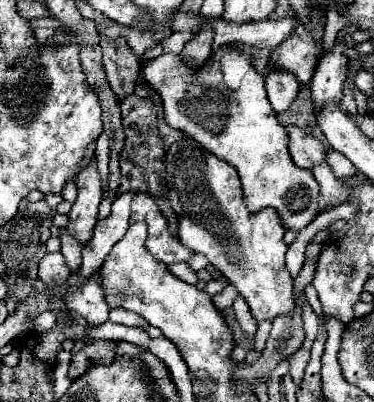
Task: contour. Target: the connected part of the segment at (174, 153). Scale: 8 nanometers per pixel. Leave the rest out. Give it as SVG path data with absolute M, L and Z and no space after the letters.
M184 137L176 141L168 153L166 153L166 185L168 185L168 197L170 203L180 217L180 241L196 251L208 257L208 261L220 269L220 273L238 289L238 293L246 299L250 305L252 317L256 321L274 321L278 315L290 315L296 307L294 301L294 289L292 289L292 277L286 271L284 265L284 233L286 229L280 225L278 215L272 209L264 209L256 215L252 215L244 205L244 195L240 187L238 173L232 165L218 159L210 151L206 151L202 145L198 145L192 137Z

